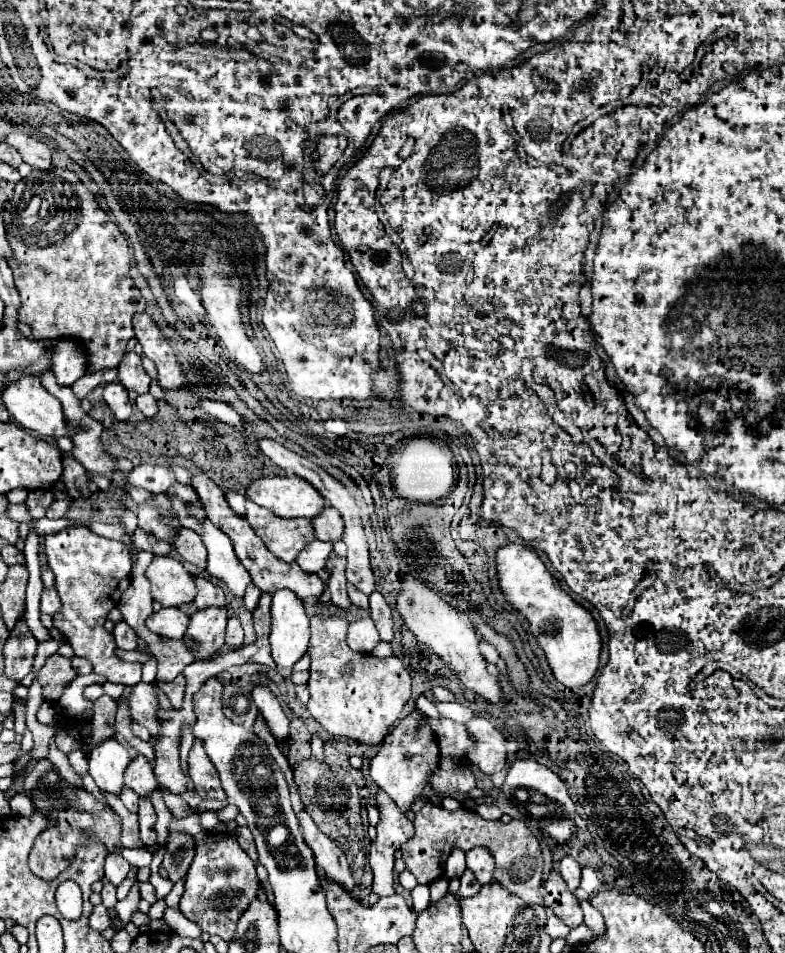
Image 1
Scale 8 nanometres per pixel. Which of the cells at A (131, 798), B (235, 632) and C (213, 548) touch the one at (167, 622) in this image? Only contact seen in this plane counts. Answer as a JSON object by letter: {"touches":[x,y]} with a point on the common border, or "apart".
{"A":"apart","B":"apart","C":"apart"}

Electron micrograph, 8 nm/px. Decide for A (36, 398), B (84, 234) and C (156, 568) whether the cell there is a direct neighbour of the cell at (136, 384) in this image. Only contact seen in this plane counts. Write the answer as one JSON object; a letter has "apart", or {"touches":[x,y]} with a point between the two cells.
{"A":"apart","B":{"touches":[122,356]},"C":"apart"}

